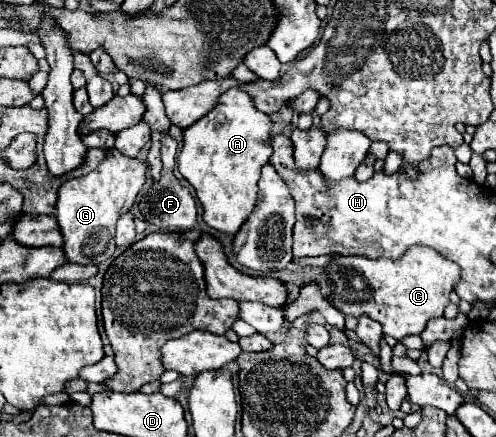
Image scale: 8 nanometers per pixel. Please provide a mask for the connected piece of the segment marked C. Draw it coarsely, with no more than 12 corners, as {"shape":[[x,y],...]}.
{"shape":[[433,248],[335,256],[329,300],[395,340],[441,318],[459,268]]}

